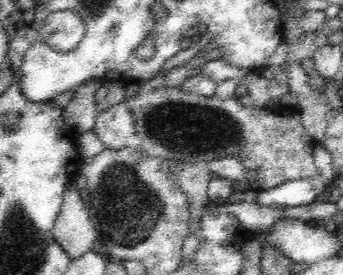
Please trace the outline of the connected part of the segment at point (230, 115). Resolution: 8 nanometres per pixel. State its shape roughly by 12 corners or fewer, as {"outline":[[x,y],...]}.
{"outline":[[165,89],[127,97],[147,158],[237,157],[269,190],[317,175],[296,105]]}

